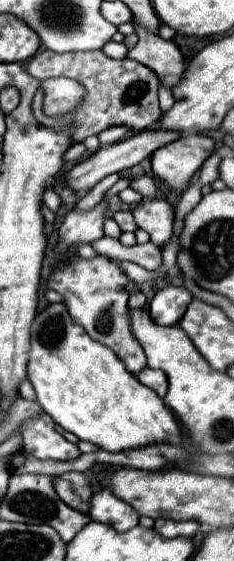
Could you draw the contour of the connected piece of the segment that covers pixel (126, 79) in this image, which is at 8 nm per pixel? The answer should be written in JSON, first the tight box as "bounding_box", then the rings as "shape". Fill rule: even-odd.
{"bounding_box":[26,50,162,142],"shape":[[[44,50],[28,62],[26,70],[38,80],[66,76],[66,78],[74,78],[86,86],[84,104],[68,116],[48,118],[42,112],[42,96],[44,96],[42,88],[38,88],[38,92],[34,96],[34,104],[32,104],[34,116],[42,126],[52,128],[52,130],[72,126],[74,142],[84,142],[88,136],[98,136],[102,130],[106,130],[110,126],[120,126],[120,124],[128,126],[132,130],[144,130],[162,116],[160,106],[158,106],[158,76],[154,72],[150,72],[150,68],[138,64],[136,60],[130,60],[130,58],[112,60],[102,50],[68,52],[68,54]]]}

